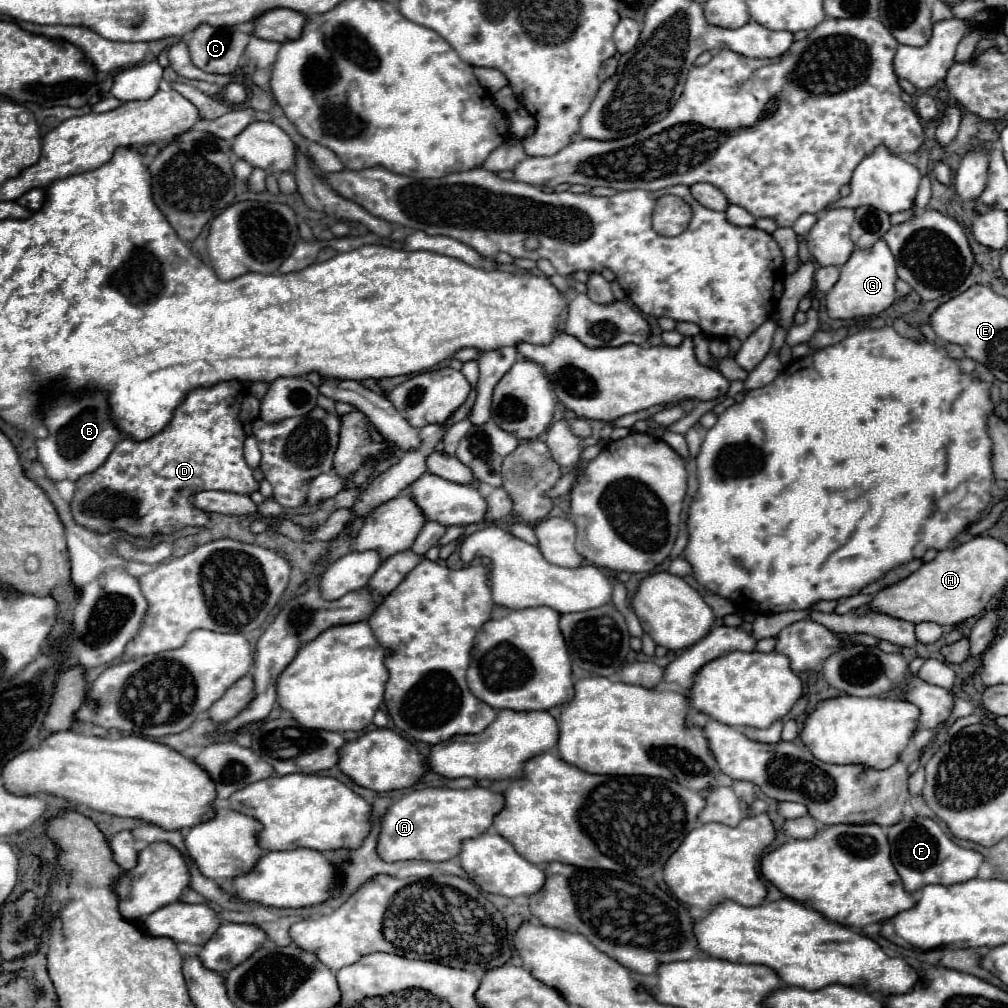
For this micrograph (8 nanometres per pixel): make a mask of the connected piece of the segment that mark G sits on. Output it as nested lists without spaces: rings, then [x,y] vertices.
[[[884,240],[876,242],[870,252],[854,250],[850,260],[840,268],[840,280],[826,294],[826,312],[834,320],[854,320],[860,316],[878,316],[886,308],[892,306],[896,298],[896,290],[894,290],[896,280],[898,280],[896,262]]]

